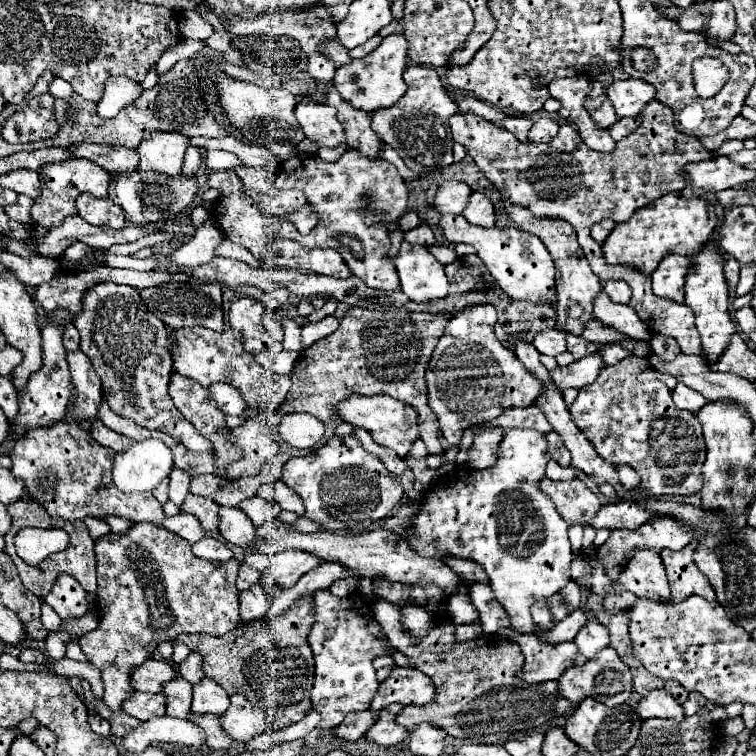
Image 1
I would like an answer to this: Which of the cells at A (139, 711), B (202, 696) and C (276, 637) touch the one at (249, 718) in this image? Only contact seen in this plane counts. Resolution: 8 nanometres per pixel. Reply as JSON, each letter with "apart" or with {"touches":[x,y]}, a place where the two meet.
{"A":"apart","B":{"touches":[227,707]},"C":{"touches":[254,704]}}

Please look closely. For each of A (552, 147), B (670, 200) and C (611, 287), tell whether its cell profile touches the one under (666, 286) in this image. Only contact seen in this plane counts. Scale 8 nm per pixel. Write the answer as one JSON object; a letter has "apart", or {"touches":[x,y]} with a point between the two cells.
{"A":{"touches":[662,296]},"B":{"touches":[664,256]},"C":"apart"}

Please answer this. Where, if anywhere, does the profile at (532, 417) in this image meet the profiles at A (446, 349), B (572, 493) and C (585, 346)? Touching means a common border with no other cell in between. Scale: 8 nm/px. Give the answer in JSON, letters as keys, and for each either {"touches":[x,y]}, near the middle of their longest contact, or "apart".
{"A":{"touches":[508,408]},"B":"apart","C":"apart"}

